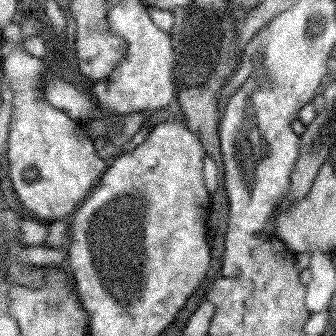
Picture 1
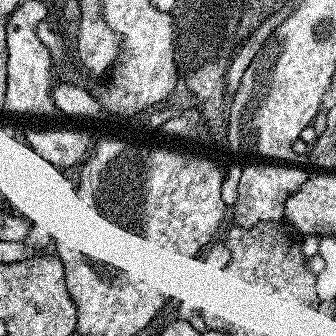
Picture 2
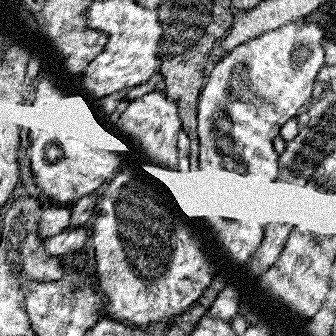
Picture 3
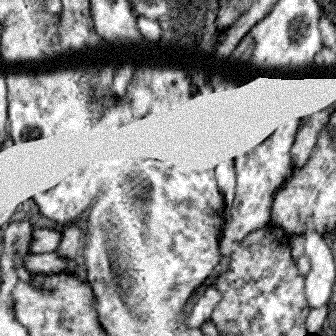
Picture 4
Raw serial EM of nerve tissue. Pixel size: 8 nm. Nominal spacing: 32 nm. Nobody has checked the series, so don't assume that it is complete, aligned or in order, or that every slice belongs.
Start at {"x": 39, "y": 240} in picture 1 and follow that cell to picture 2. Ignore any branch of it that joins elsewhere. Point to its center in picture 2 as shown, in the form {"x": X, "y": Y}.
{"x": 7, "y": 228}

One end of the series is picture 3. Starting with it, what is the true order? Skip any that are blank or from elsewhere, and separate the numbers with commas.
3, 1, 4, 2

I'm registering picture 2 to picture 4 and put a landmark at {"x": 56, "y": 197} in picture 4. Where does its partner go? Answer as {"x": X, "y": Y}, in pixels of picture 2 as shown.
{"x": 50, "y": 138}

